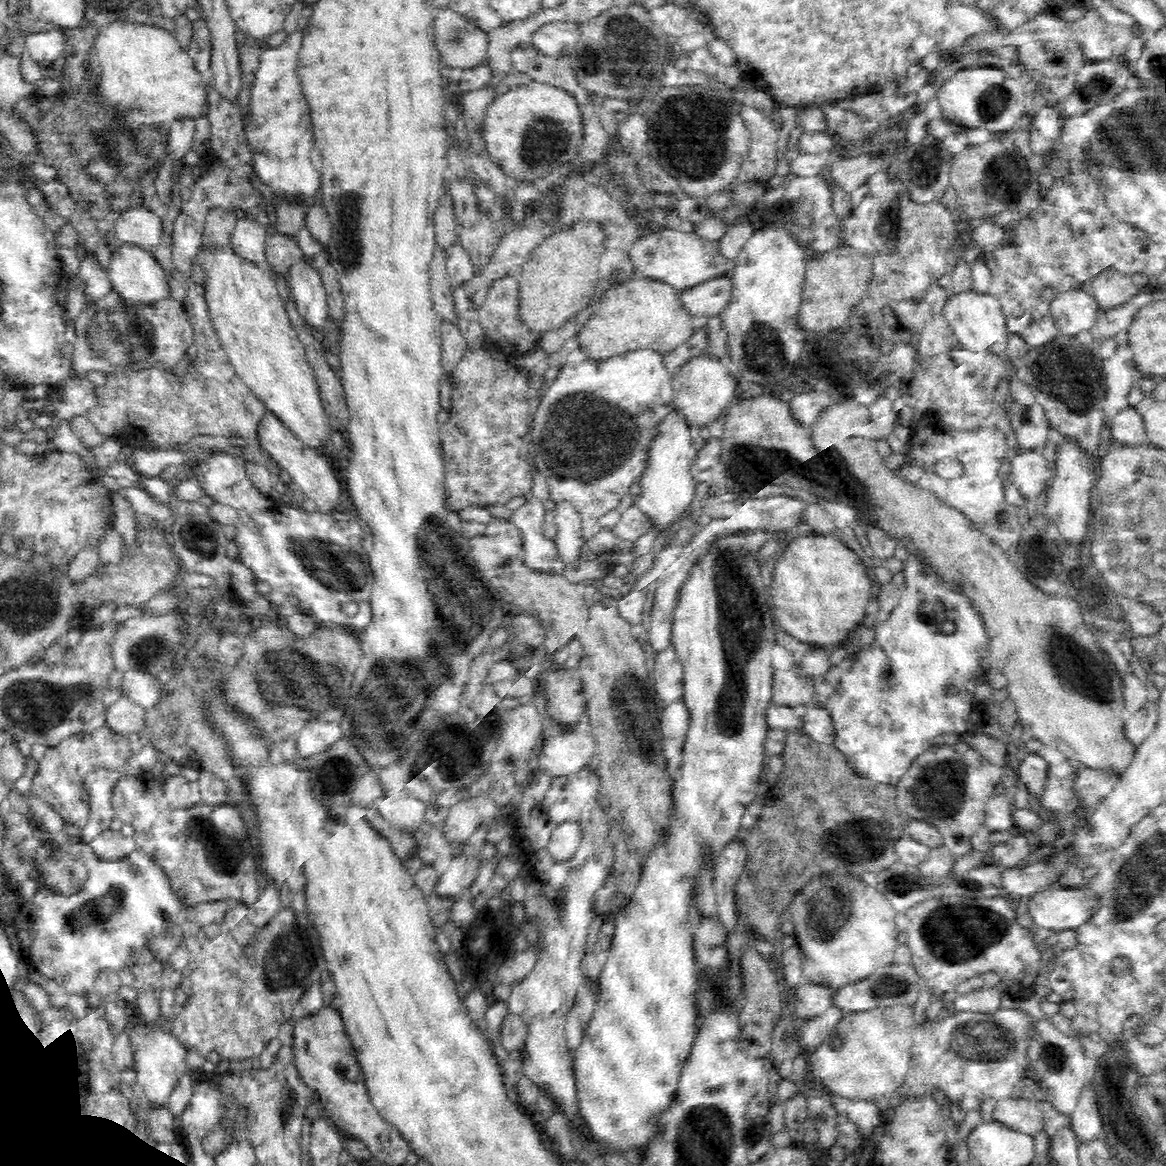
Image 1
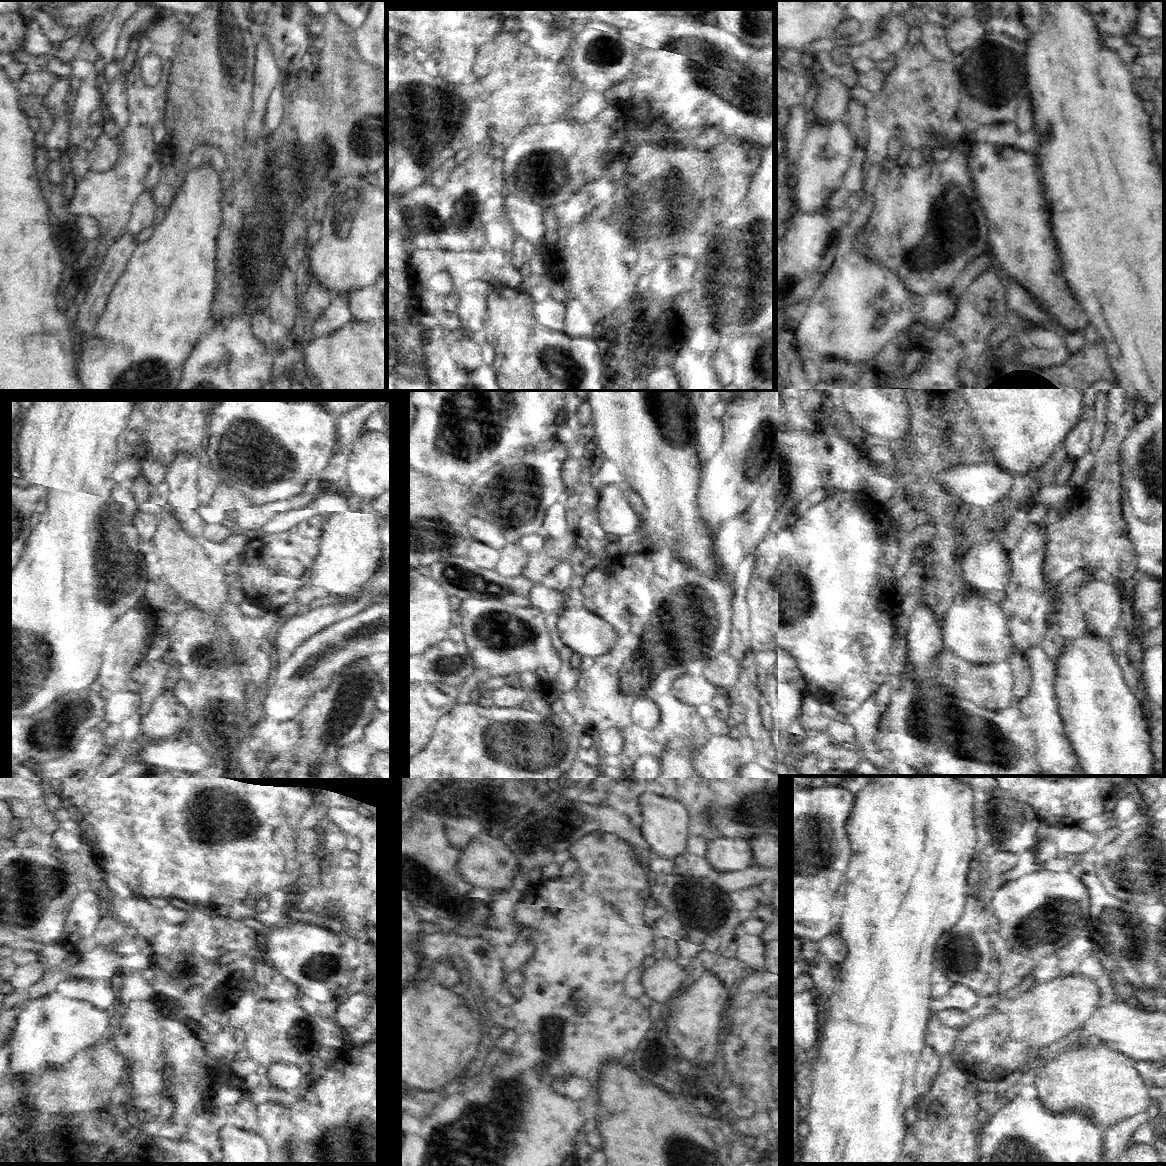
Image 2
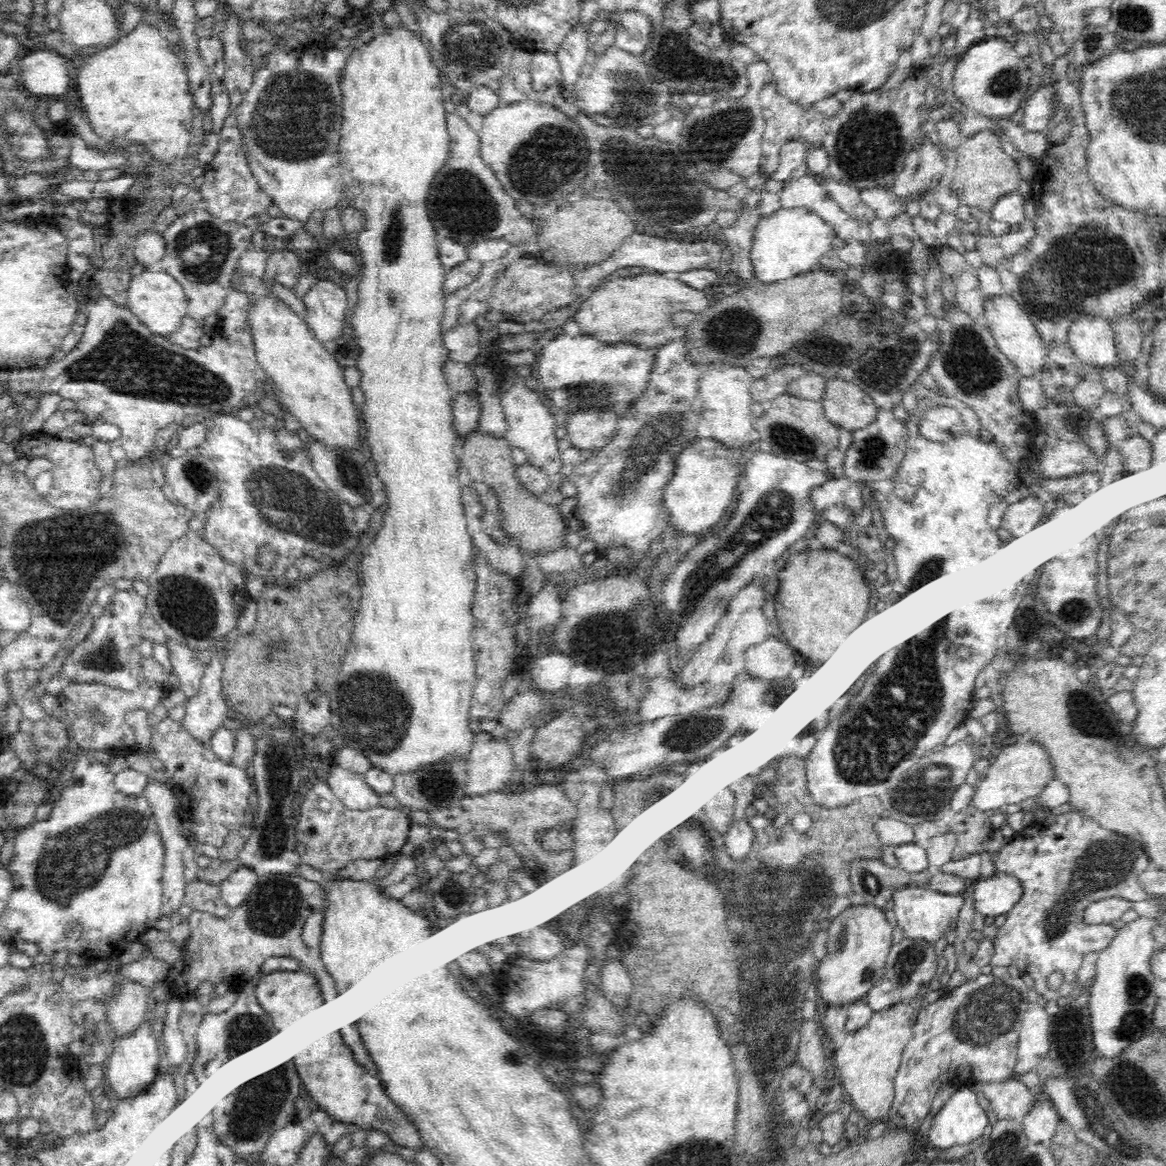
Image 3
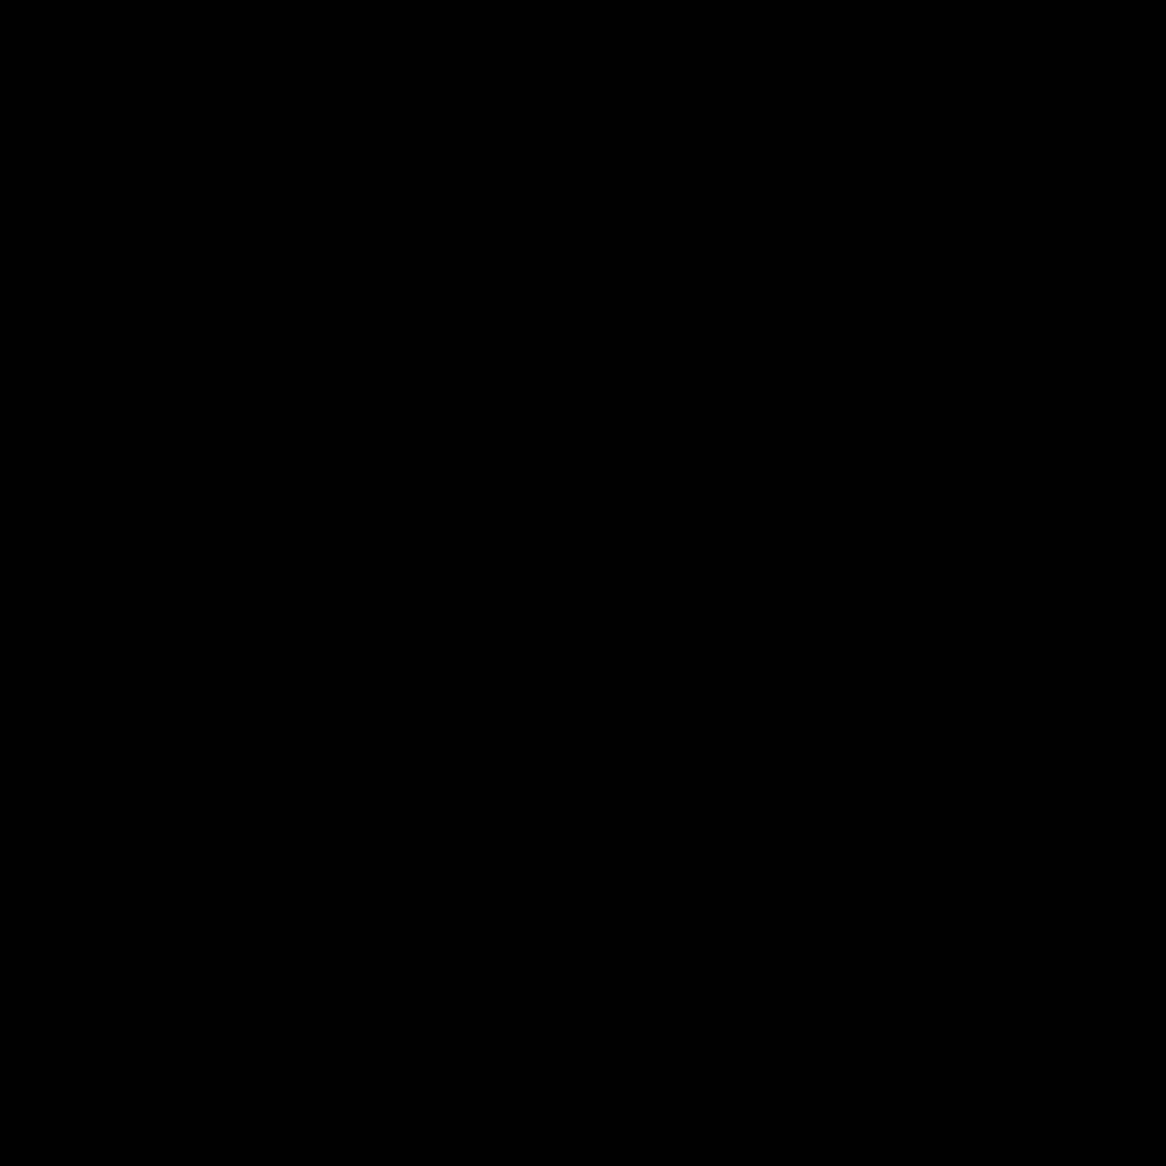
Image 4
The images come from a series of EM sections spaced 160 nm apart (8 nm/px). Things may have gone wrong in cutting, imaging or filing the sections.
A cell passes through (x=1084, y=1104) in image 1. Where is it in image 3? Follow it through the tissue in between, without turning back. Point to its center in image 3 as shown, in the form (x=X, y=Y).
(x=1041, y=1123)

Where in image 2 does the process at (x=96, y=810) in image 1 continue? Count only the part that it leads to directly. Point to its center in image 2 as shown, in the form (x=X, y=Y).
(x=474, y=299)

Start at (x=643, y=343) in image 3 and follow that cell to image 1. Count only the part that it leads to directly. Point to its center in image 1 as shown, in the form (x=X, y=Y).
(x=642, y=314)

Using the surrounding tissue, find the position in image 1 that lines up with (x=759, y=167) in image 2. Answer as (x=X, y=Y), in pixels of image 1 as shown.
(x=362, y=634)

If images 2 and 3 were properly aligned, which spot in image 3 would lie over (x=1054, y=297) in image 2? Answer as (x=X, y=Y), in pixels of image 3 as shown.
(x=373, y=1115)

